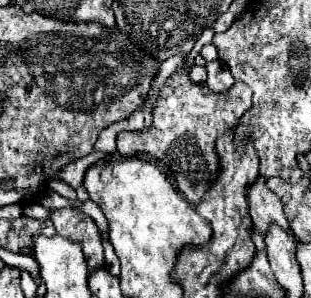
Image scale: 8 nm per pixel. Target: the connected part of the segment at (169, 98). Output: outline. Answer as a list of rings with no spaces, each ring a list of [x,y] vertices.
[[[179,70],[179,72],[171,74],[165,80],[165,86],[161,88],[161,92],[157,96],[157,102],[155,102],[155,108],[153,108],[151,126],[138,132],[126,130],[119,132],[117,134],[117,152],[121,156],[127,156],[127,158],[139,156],[139,154],[149,154],[149,156],[165,162],[171,168],[171,174],[175,176],[179,192],[185,194],[185,198],[191,204],[199,204],[201,196],[209,190],[209,186],[215,182],[215,178],[219,174],[219,156],[215,154],[215,138],[217,138],[217,134],[223,134],[223,130],[233,128],[249,106],[251,106],[251,88],[247,84],[235,82],[229,92],[217,94],[207,84],[191,82],[187,70]]]

